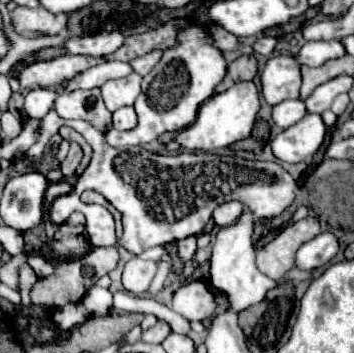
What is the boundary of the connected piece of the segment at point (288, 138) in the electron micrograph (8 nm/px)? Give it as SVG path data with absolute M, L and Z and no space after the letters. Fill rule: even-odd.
M309 112L301 122L277 134L271 140L271 148L277 160L297 164L319 150L319 146L325 140L325 134L327 134L327 126L323 124L321 116Z

